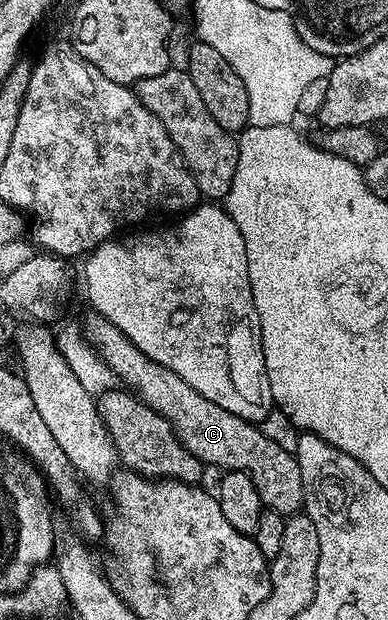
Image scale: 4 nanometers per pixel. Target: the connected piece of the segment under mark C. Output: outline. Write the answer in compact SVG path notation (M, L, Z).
M89 312L89 317L82 321L82 332L97 353L114 371L116 377L126 384L140 400L154 411L158 411L174 427L176 438L186 447L186 451L194 454L205 466L217 465L220 471L248 473L258 487L258 495L265 507L276 513L296 515L304 507L304 488L302 487L302 471L296 462L296 454L278 447L274 439L266 439L259 424L242 419L238 415L230 415L222 407L210 403L206 395L198 395L186 379L178 379L174 371L162 367L162 363L154 363L114 323Z

